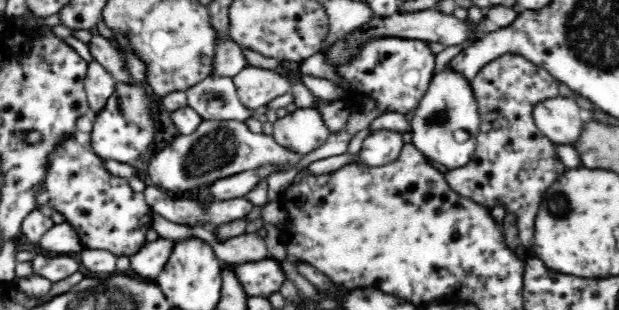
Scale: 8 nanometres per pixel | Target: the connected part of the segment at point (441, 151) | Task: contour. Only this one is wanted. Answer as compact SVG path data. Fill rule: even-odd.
M449 63L444 66L442 72L436 72L430 79L428 90L418 107L413 110L413 115L409 121L411 142L422 153L424 153L432 162L438 163L448 170L461 169L462 166L467 166L472 160L474 151L477 145L477 133L480 130L480 111L478 111L478 100L474 95L471 82L466 79L466 75L457 72ZM456 129L466 130L470 134L470 138L466 142L456 142L454 131Z

